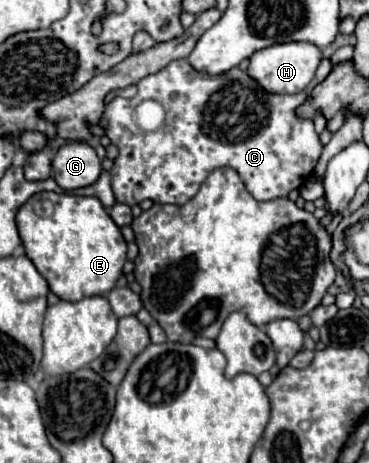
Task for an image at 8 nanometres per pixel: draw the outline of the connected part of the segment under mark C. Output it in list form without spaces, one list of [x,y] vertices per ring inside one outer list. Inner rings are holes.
[[[186,59],[172,61],[162,71],[144,77],[136,87],[136,97],[114,97],[104,113],[110,123],[106,135],[112,145],[118,147],[118,157],[114,159],[114,167],[110,171],[118,203],[138,205],[142,199],[152,199],[154,203],[184,205],[198,193],[202,181],[220,167],[236,169],[246,189],[258,201],[288,197],[292,189],[298,189],[310,177],[322,153],[322,143],[314,131],[314,123],[294,117],[294,109],[306,99],[306,91],[298,95],[270,95],[238,67],[226,71],[224,75],[206,75],[196,71]],[[146,99],[158,101],[166,111],[164,127],[158,131],[142,131],[134,121],[136,105]]]

